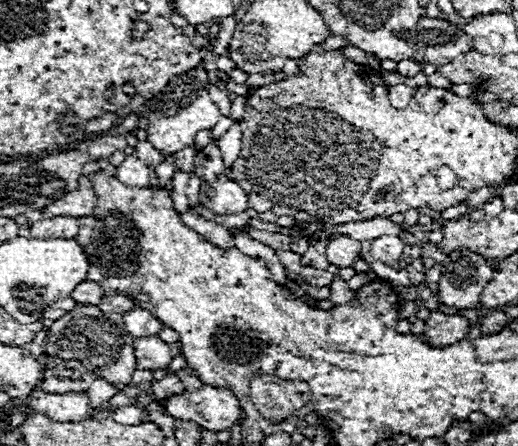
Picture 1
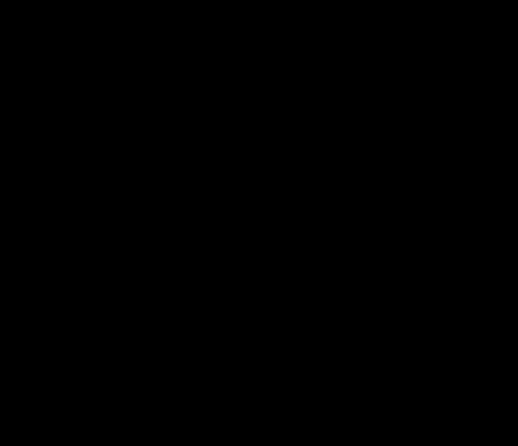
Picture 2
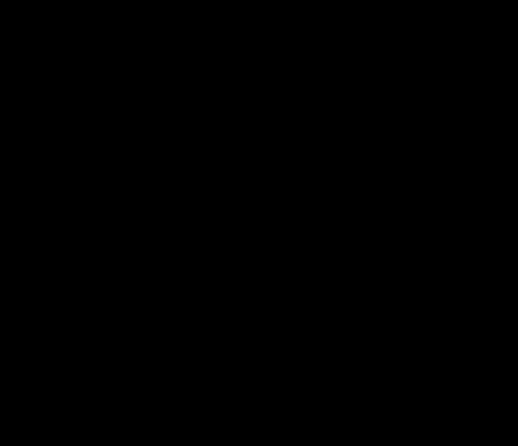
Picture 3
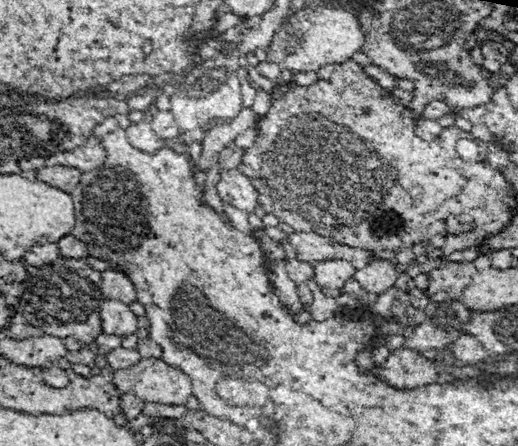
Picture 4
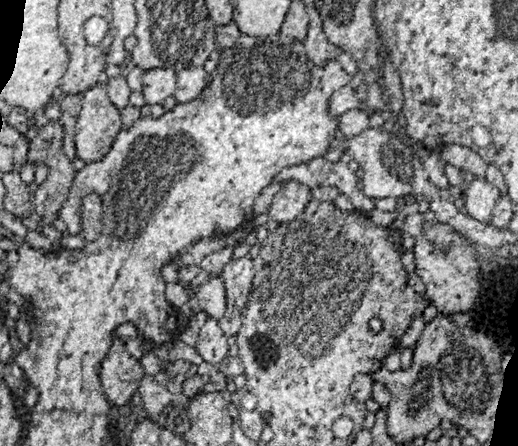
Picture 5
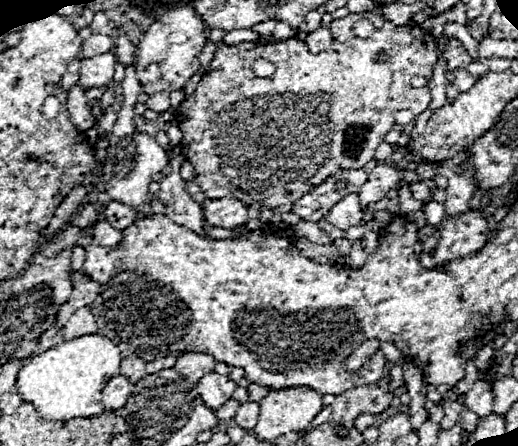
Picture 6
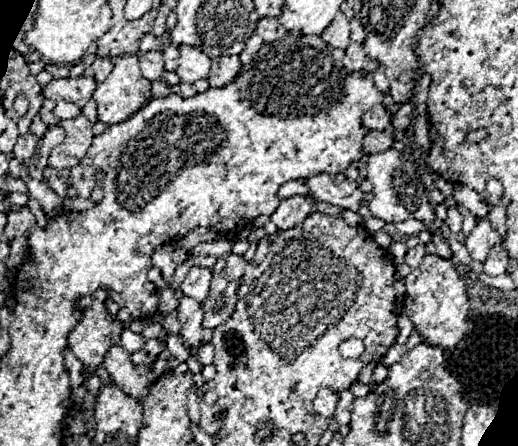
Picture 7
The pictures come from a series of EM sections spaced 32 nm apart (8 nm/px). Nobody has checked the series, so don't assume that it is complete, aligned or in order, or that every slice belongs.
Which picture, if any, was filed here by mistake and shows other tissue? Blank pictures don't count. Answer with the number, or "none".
none

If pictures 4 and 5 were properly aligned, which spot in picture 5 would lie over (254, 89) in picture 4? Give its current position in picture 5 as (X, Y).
(393, 211)

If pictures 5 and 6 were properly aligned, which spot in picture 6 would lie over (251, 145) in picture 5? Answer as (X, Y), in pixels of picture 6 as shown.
(204, 279)

